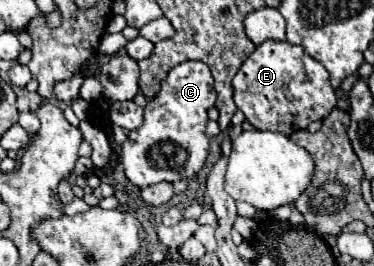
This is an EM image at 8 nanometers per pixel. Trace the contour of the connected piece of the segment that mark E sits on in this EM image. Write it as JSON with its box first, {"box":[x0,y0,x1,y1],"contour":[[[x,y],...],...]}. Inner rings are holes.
{"box":[233,40,337,136],"contour":[[[265,40],[259,44],[253,54],[243,62],[239,72],[233,78],[233,98],[237,108],[245,114],[247,122],[255,126],[257,130],[269,130],[269,132],[281,132],[285,136],[291,136],[299,128],[307,128],[315,120],[323,120],[331,114],[331,110],[337,104],[337,96],[333,86],[329,84],[329,72],[317,60],[313,60],[301,46],[293,46],[289,42],[275,42]]]}

